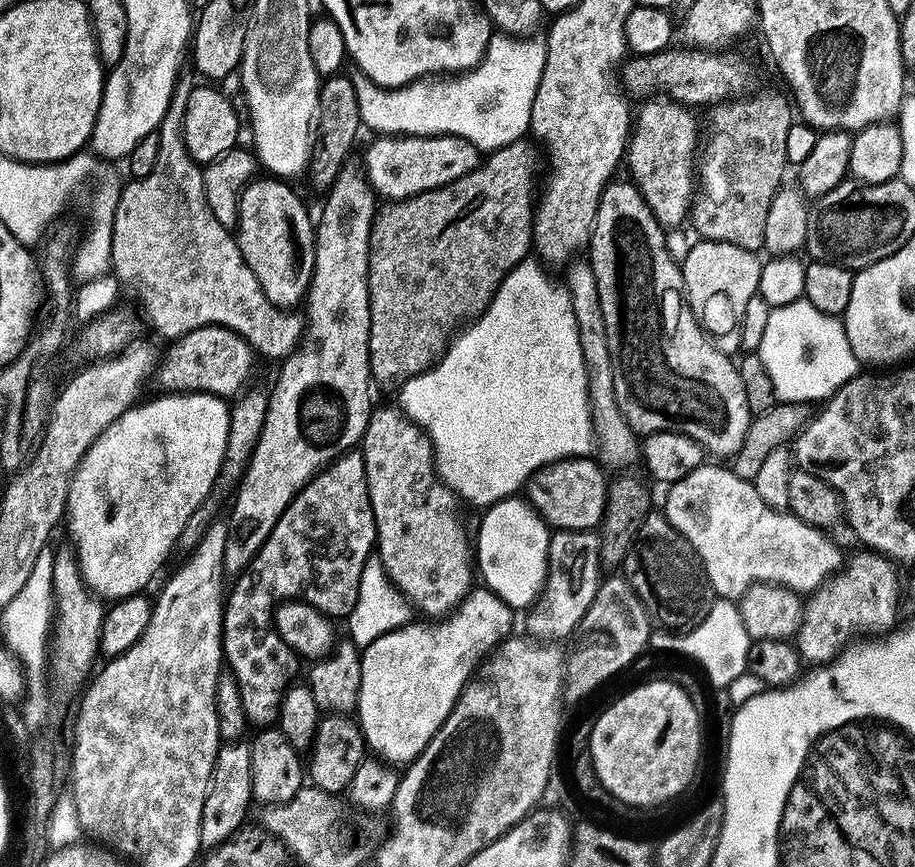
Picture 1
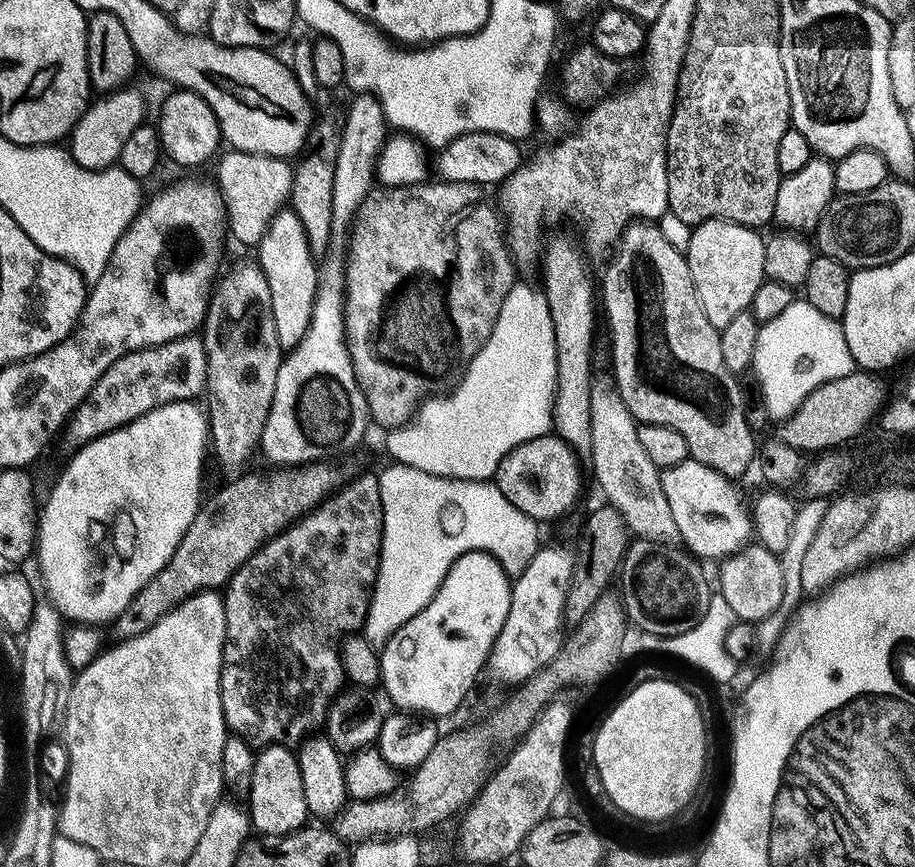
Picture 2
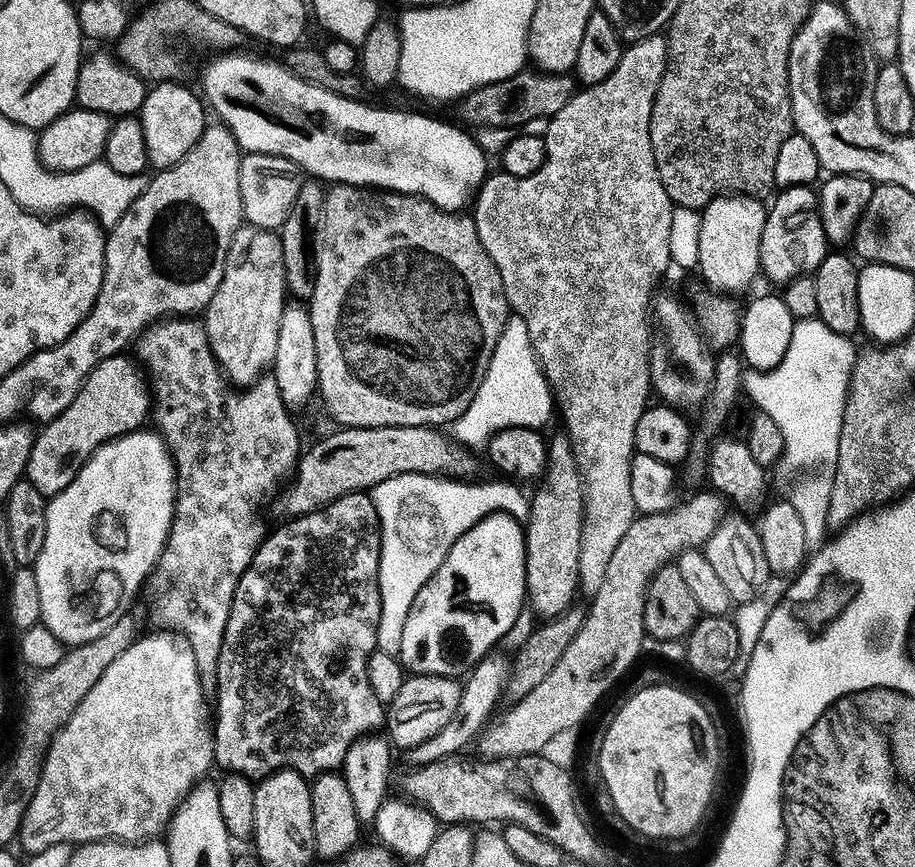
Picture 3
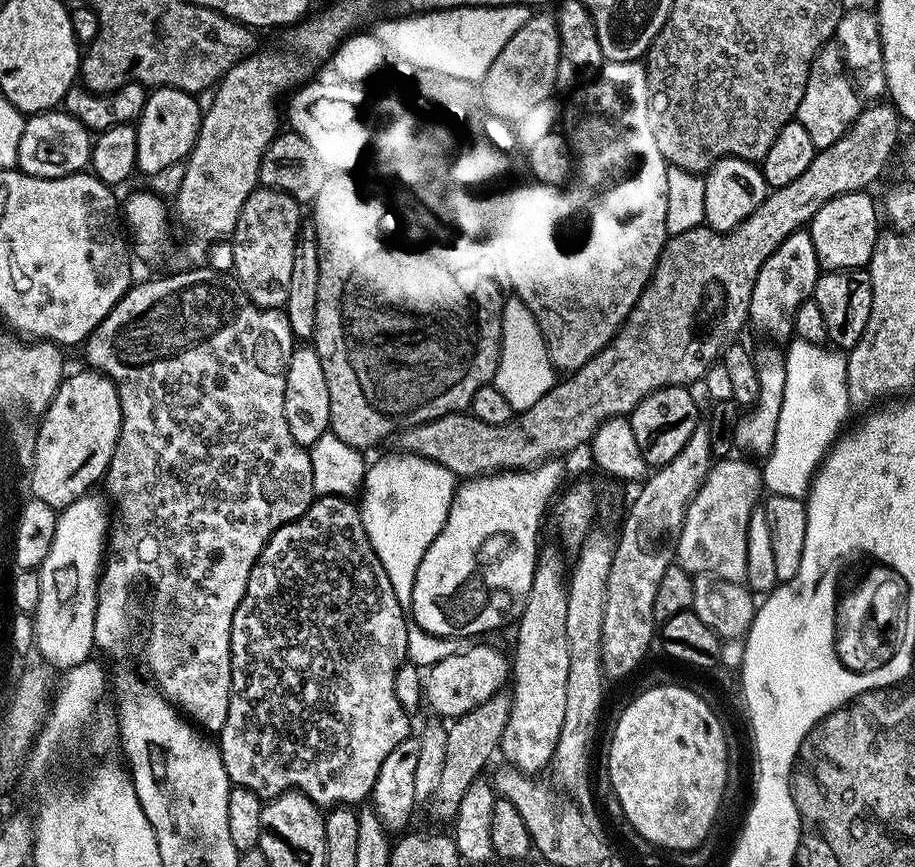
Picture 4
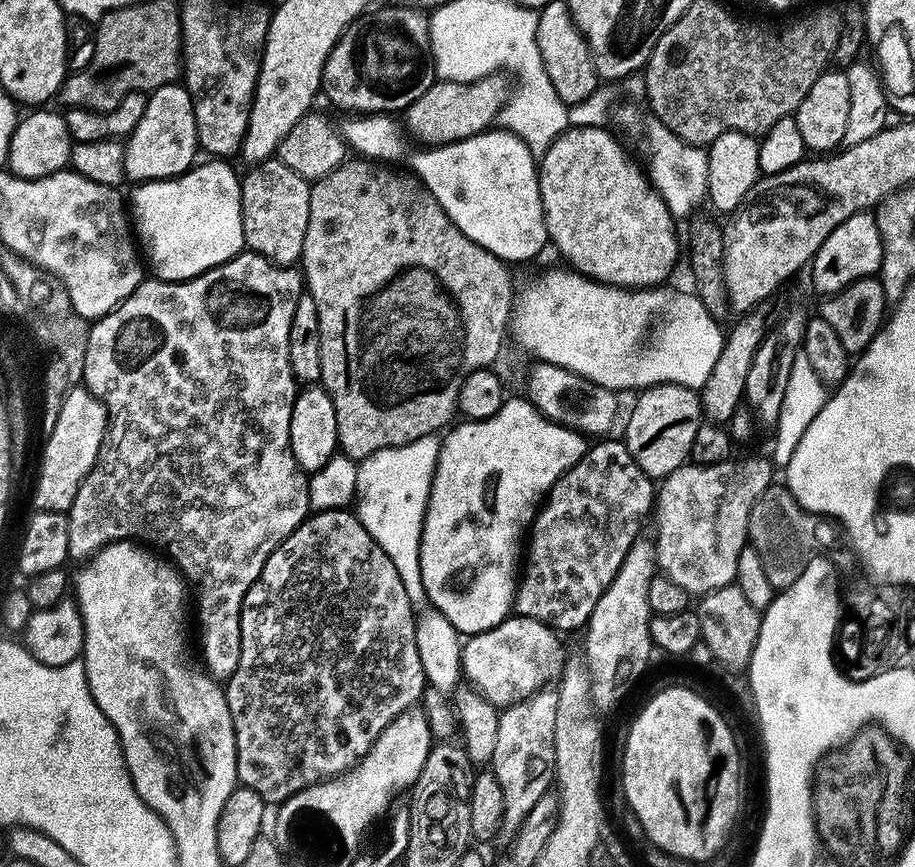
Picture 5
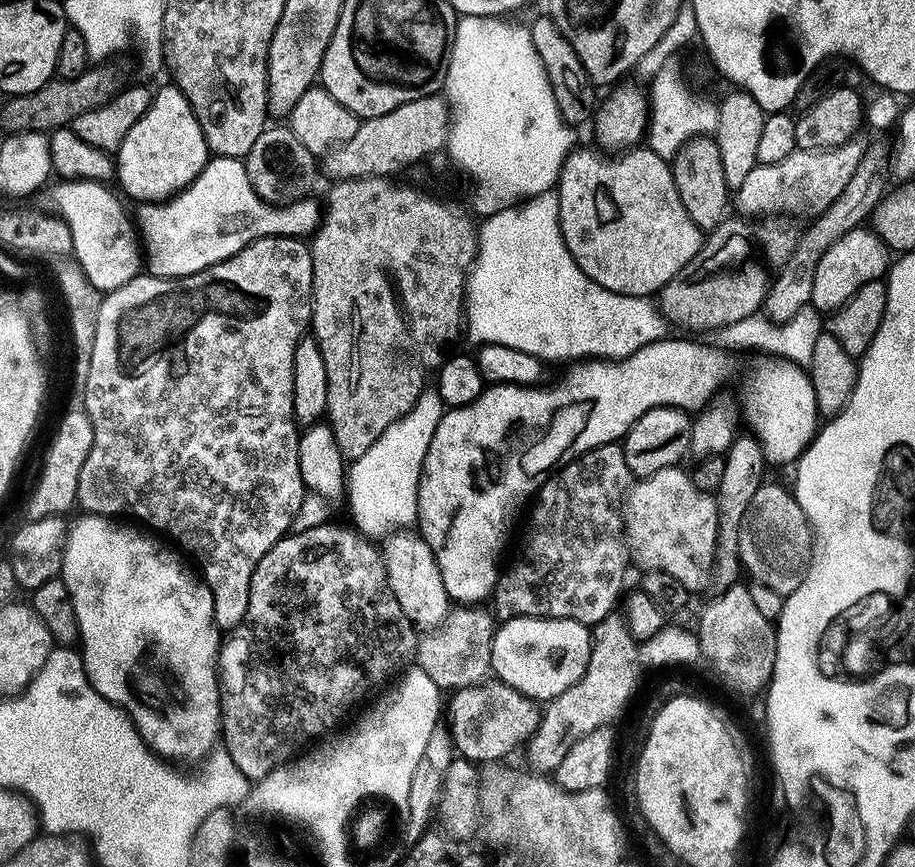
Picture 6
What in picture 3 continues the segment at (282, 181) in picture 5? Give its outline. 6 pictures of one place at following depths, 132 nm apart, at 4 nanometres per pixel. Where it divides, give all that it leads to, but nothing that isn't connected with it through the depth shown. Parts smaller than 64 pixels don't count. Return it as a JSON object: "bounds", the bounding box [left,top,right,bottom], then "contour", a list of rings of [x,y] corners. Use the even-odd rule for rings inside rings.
{"bounds":[202,223,287,385],"contour":[[[245,223],[236,231],[230,242],[222,282],[218,282],[214,298],[210,298],[208,307],[202,313],[202,323],[206,330],[206,338],[210,342],[210,350],[219,362],[220,370],[229,385],[253,384],[271,369],[274,350],[278,350],[278,326],[282,322],[282,310],[286,303],[287,292],[286,274],[282,262],[282,242],[279,235],[273,229],[255,228],[252,224]]]}

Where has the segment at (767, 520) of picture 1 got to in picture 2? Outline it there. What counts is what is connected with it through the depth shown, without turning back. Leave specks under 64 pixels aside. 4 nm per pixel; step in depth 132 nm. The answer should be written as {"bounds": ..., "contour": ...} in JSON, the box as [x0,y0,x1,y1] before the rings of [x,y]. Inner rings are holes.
{"bounds":[660,459,753,562],"contour":[[[694,459],[663,469],[660,474],[666,502],[674,513],[683,547],[701,561],[723,562],[753,539],[752,517],[747,503],[740,501],[740,492],[727,476]]]}

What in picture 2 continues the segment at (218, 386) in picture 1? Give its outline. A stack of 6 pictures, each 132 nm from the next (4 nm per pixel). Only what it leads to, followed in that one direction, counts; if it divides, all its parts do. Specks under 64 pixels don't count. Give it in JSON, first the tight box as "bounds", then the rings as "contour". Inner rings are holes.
{"bounds":[62,335,207,450],"contour":[[[199,335],[183,336],[181,340],[134,350],[118,358],[118,362],[114,362],[114,366],[110,366],[110,370],[98,378],[90,394],[86,394],[86,398],[69,417],[62,440],[64,436],[69,449],[79,450],[100,436],[127,428],[130,422],[142,418],[150,410],[179,400],[195,401],[196,395],[199,392],[201,395],[207,386],[206,350]]]}

